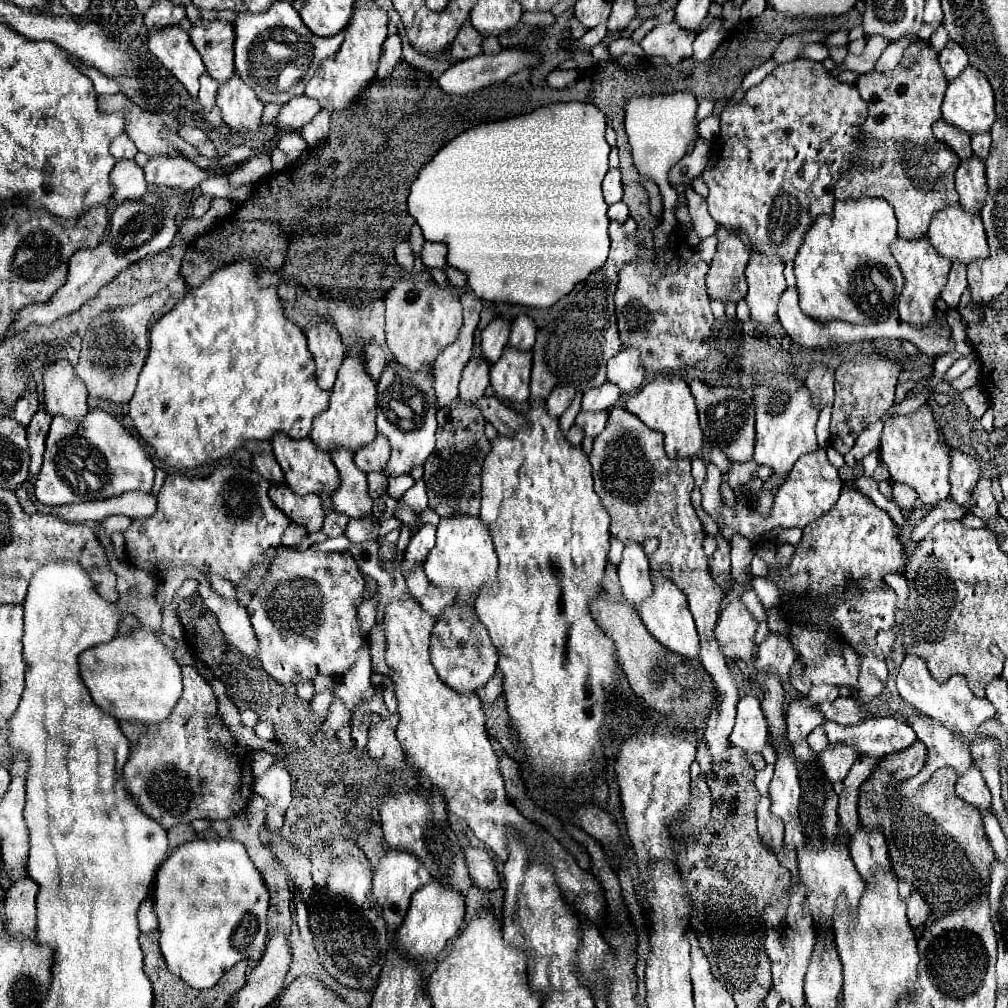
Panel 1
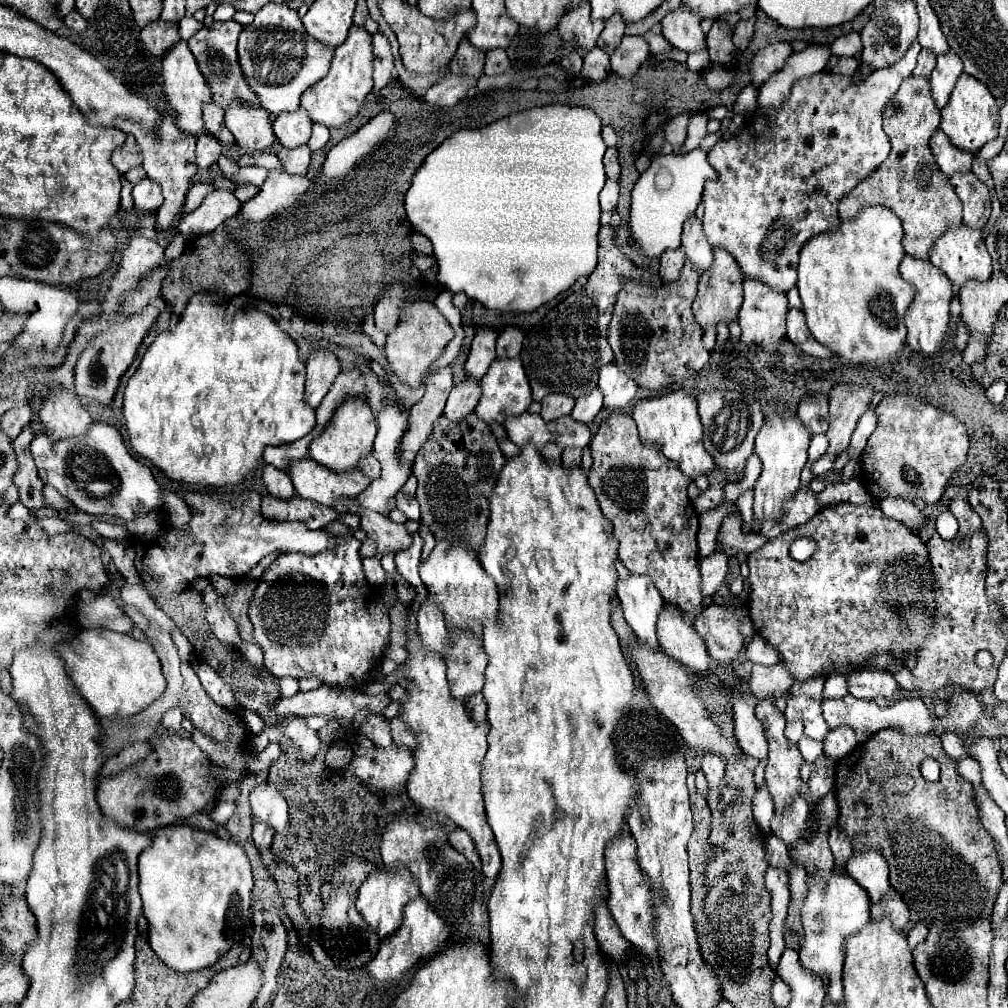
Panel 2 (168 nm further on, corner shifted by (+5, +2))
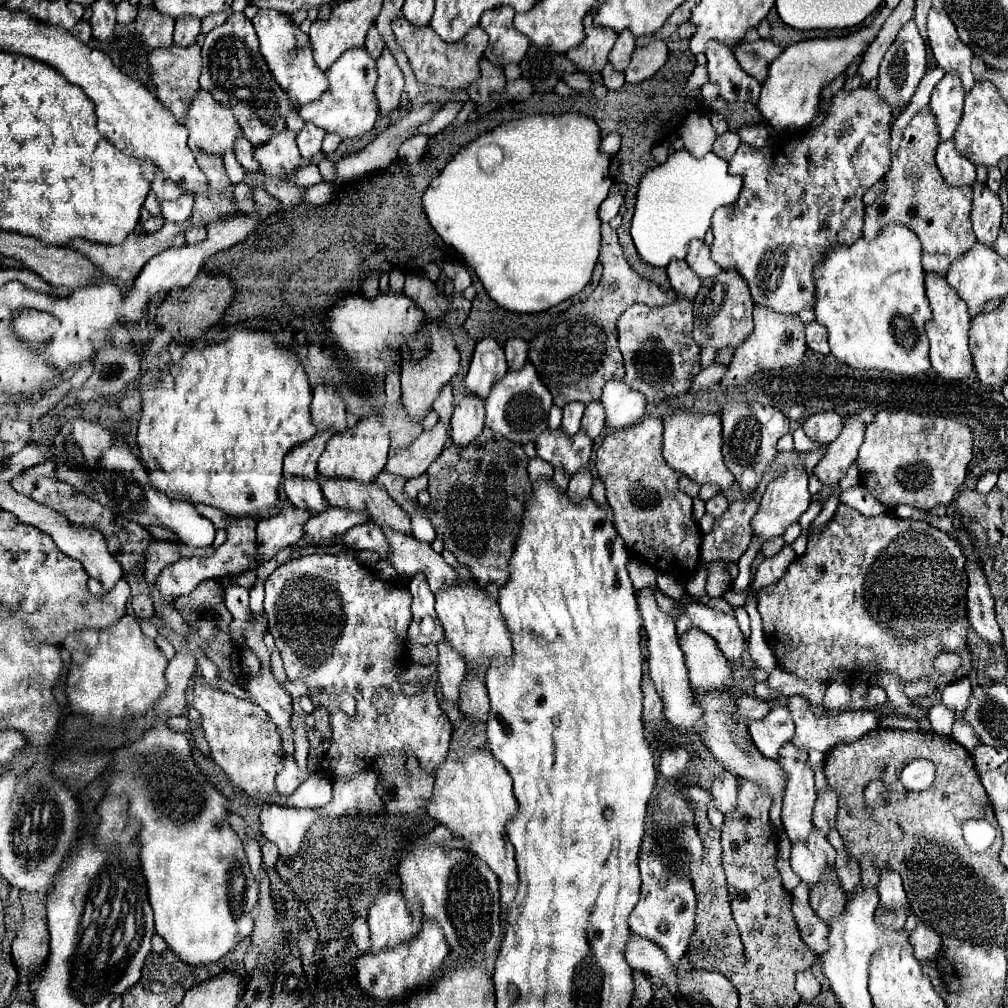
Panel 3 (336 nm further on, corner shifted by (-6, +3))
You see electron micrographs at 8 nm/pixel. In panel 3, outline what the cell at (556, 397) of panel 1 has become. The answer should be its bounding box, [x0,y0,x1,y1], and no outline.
[562,402,584,434]

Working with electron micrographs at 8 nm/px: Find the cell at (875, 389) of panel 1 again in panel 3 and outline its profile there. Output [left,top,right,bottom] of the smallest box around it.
[814,416,866,486]

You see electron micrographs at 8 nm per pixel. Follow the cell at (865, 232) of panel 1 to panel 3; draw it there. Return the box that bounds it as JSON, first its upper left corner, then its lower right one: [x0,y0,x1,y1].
[816,224,932,376]

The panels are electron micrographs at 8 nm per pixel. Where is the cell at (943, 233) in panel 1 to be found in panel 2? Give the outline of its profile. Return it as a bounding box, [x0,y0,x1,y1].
[929,225,991,285]

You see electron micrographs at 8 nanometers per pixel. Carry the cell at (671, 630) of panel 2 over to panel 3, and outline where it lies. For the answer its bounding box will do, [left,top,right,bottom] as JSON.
[680,628,730,694]

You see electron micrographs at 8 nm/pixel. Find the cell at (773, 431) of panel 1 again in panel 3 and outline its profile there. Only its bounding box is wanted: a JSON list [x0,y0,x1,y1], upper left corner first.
[752,466,810,542]

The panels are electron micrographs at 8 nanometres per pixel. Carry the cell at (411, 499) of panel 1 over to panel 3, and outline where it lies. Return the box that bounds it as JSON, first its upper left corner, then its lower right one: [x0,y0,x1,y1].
[412,506,436,544]

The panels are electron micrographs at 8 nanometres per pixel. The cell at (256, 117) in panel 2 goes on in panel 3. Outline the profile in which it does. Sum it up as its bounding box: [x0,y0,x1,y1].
[254,128,300,182]

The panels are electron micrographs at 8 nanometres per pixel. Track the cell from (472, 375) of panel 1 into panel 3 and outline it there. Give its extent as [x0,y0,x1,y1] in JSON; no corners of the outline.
[452,396,484,446]

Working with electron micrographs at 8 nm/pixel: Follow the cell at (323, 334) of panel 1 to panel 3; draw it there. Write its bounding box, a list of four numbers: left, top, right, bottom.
[312,384,346,434]

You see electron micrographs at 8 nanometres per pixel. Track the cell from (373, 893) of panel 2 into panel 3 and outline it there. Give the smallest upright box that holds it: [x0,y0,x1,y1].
[368,892,420,952]

